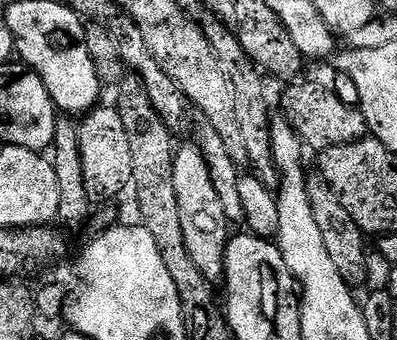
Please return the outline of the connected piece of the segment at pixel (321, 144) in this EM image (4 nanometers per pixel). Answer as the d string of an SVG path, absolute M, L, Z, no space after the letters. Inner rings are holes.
M292 81L285 86L288 88L280 99L280 107L284 110L282 118L295 129L305 148L312 150L313 147L313 152L319 153L334 145L356 143L369 134L368 122L359 107L346 105L331 86L304 82Z

